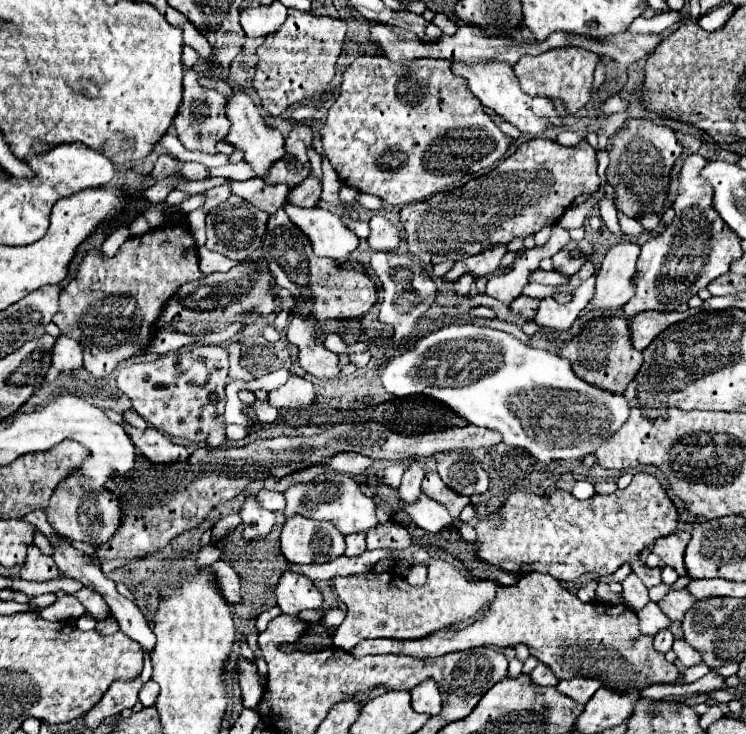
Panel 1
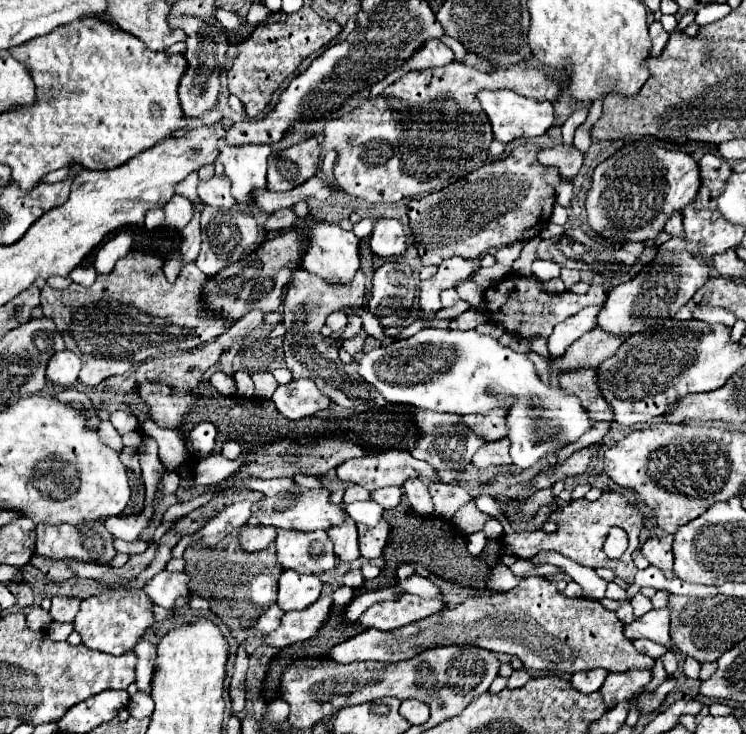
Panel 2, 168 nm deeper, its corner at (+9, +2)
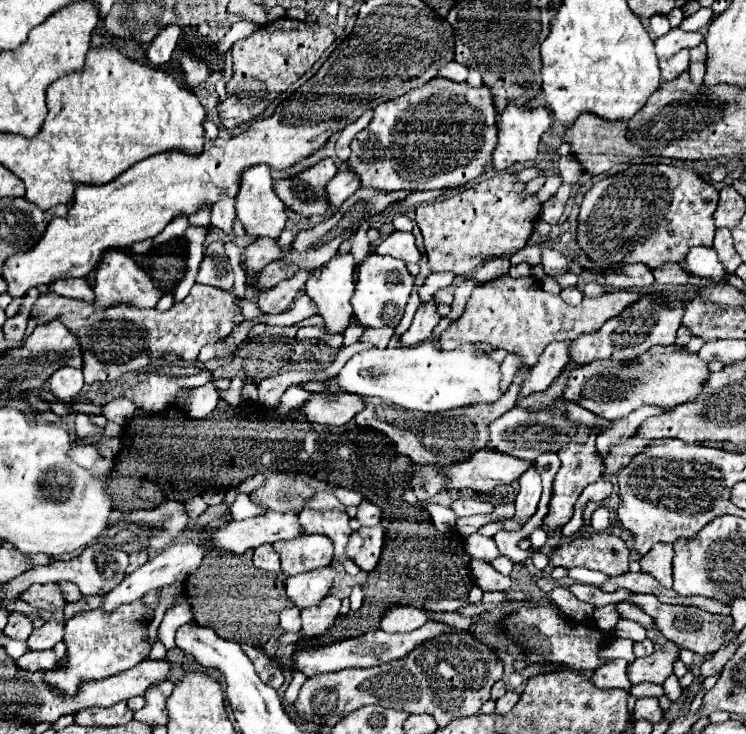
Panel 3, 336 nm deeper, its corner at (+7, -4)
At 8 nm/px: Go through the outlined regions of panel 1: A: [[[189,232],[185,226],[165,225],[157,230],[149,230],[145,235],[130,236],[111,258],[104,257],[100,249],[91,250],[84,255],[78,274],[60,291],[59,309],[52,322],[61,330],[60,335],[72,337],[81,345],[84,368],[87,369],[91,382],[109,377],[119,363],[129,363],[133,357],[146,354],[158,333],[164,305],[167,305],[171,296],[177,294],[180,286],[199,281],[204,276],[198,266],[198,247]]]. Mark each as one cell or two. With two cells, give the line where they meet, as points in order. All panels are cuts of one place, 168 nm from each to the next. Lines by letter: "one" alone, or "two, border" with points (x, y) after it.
A: one

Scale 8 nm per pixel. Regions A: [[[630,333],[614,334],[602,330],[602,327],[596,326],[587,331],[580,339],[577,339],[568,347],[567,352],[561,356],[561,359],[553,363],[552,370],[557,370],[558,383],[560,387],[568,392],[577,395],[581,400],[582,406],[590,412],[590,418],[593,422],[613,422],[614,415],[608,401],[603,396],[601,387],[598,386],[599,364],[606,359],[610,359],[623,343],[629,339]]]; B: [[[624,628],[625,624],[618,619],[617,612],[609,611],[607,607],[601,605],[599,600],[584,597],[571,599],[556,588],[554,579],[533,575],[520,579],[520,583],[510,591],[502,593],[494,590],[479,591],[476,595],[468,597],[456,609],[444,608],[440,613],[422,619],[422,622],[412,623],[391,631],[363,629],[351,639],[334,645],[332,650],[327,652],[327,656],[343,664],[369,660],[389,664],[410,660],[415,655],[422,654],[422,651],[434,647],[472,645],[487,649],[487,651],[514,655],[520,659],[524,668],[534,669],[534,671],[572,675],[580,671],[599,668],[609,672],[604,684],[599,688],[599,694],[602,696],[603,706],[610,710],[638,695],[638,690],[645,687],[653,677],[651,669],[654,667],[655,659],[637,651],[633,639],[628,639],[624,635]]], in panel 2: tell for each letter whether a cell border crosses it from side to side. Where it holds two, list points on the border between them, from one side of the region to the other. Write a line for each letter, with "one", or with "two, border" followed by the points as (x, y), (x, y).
A: two, border (598, 366), (570, 368), (559, 372)
B: two, border (650, 670), (635, 669), (620, 673), (609, 673)

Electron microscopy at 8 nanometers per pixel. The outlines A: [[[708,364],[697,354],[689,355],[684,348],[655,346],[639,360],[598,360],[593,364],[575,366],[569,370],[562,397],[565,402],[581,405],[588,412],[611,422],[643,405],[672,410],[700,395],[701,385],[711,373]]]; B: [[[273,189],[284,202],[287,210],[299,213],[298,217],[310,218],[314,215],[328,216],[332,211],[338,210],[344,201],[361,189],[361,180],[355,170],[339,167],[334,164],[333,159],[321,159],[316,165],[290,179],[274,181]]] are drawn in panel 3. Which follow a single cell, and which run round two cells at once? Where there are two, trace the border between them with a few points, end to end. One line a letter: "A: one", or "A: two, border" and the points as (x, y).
A: one
B: two, border (340, 167), (326, 186), (326, 198), (332, 210)

